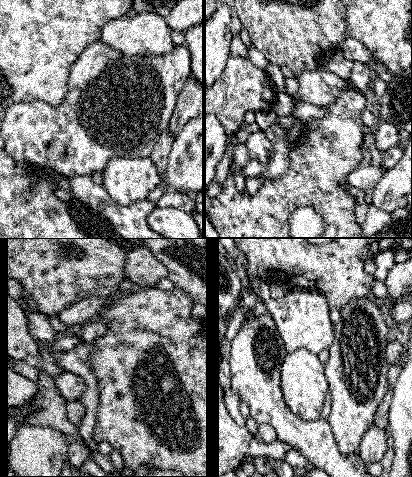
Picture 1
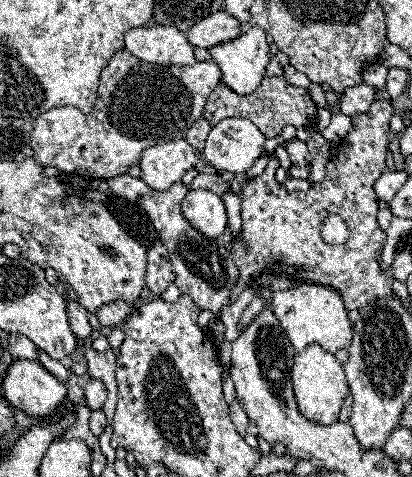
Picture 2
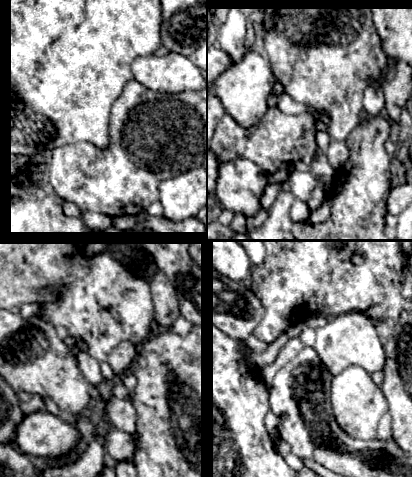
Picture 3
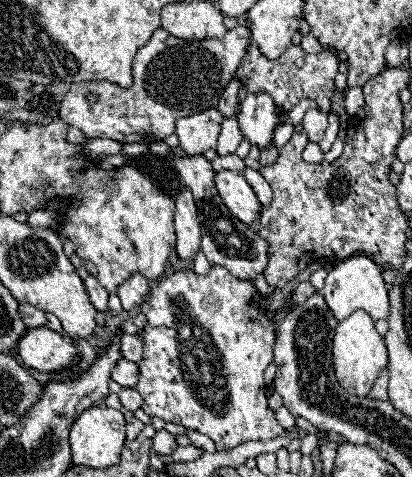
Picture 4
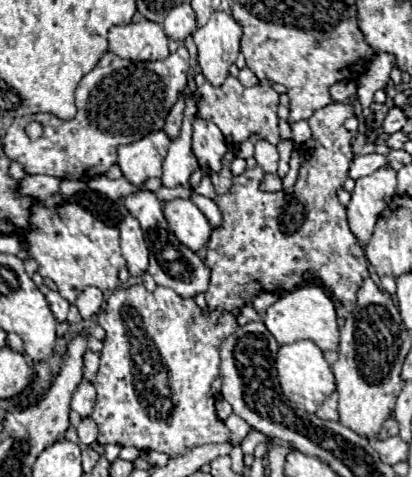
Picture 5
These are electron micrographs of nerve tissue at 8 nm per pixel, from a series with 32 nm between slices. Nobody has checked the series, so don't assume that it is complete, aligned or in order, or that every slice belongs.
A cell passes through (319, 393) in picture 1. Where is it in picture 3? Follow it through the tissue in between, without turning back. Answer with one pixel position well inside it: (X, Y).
(359, 405)

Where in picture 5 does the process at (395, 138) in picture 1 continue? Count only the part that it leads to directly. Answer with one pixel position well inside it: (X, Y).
(396, 120)

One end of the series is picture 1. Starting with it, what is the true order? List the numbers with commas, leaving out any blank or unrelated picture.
1, 2, 3, 4, 5

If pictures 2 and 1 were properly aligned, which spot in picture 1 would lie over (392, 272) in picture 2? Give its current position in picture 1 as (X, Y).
(373, 269)

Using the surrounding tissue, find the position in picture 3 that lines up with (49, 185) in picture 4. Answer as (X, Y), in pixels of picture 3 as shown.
(39, 276)

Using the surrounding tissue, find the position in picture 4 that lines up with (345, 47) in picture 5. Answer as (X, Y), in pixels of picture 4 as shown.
(398, 5)

